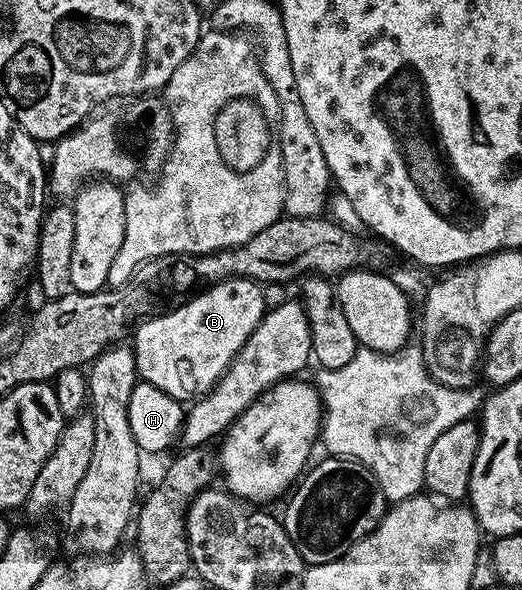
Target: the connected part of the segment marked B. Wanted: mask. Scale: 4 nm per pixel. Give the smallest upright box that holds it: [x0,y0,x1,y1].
[131,279,266,401]

